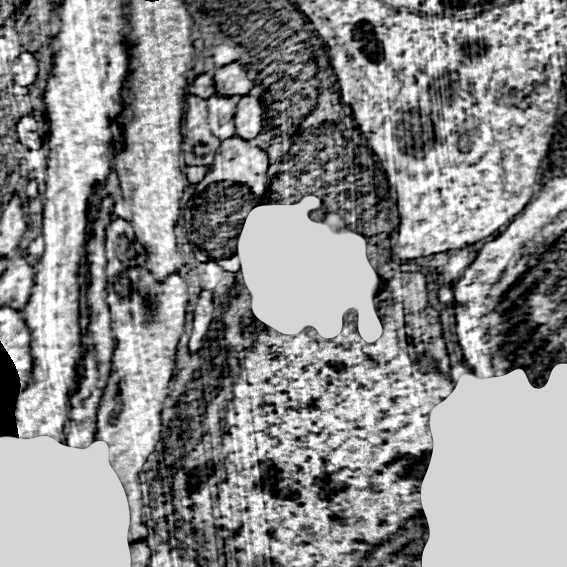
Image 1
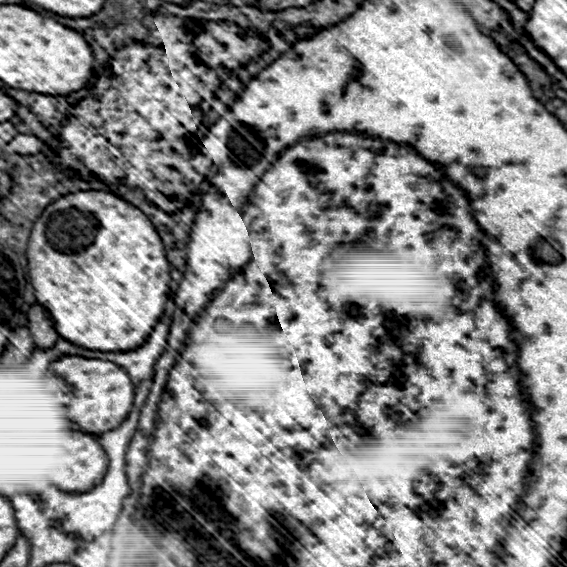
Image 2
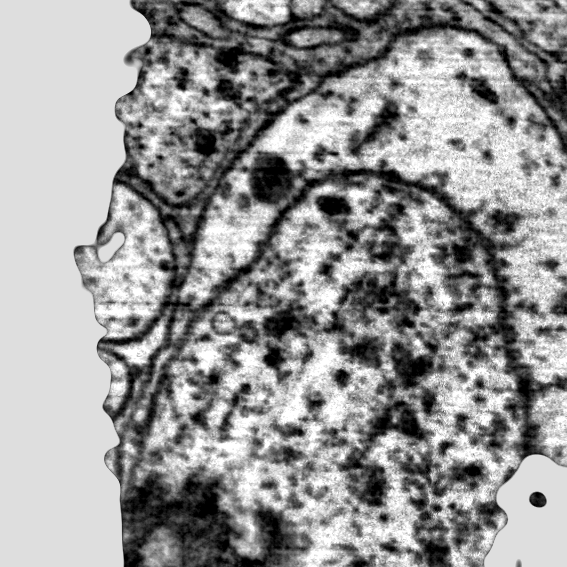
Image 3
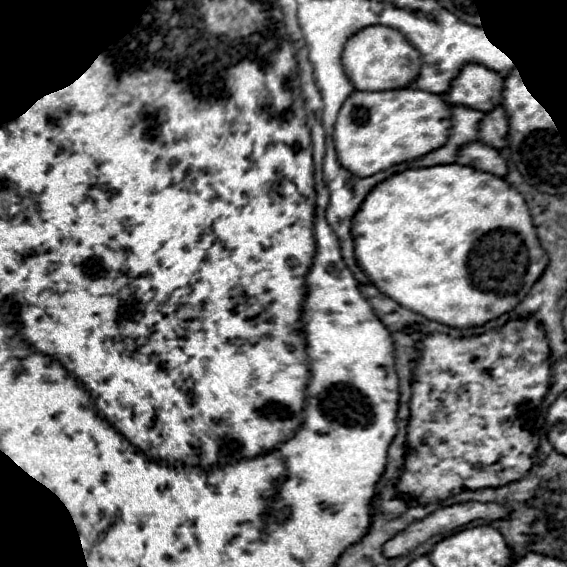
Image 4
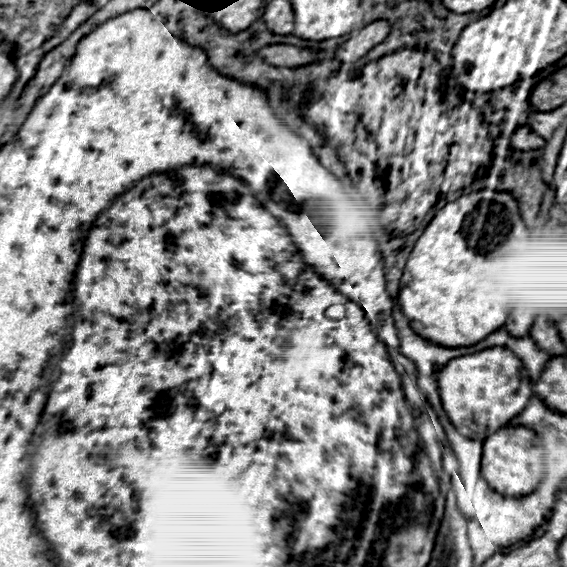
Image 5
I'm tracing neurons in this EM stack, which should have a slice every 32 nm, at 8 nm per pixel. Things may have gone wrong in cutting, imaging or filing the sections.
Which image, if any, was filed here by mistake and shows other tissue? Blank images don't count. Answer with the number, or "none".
1

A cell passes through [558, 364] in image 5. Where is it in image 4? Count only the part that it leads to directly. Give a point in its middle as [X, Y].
[476, 86]

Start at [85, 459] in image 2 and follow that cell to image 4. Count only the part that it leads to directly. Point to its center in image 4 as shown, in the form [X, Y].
[378, 56]

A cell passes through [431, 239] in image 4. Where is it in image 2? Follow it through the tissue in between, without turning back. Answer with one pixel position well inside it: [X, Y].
[96, 266]

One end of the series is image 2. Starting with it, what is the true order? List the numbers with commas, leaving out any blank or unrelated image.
2, 3, 5, 4

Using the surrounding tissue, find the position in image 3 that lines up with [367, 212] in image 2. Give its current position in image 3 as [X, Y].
[388, 254]

